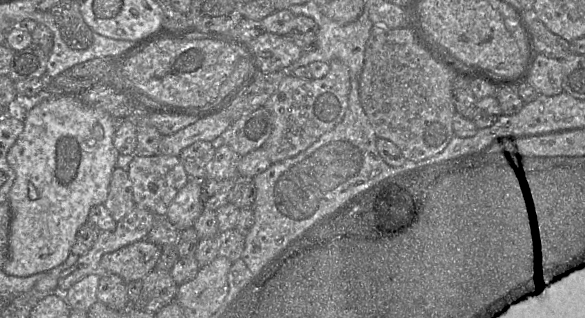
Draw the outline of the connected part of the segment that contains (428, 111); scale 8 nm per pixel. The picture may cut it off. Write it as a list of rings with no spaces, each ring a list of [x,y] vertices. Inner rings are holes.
[[[374,25],[365,47],[364,65],[359,79],[359,97],[377,138],[384,138],[394,143],[400,149],[404,158],[410,161],[420,161],[442,152],[454,136],[453,116],[456,113],[452,102],[452,83],[454,79],[455,77],[447,67],[434,60],[431,55],[416,42],[409,28],[391,29],[386,26]]]

